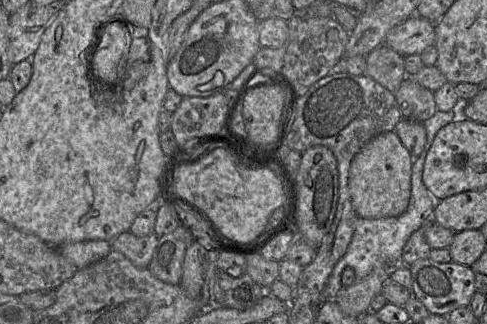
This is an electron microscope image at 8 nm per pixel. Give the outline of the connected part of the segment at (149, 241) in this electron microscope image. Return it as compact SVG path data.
M129 230L110 241L111 250L125 255L136 267L147 268L152 260L158 239L155 233L136 236Z

